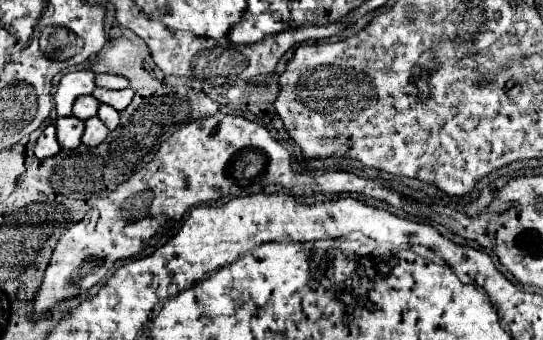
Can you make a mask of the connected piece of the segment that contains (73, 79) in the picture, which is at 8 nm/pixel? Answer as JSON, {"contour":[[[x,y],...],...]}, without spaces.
{"contour":[[[68,71],[62,75],[58,83],[58,91],[54,95],[58,117],[72,115],[72,105],[82,95],[92,95],[94,91],[94,73],[92,71]]]}

